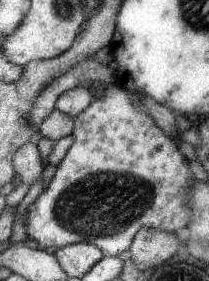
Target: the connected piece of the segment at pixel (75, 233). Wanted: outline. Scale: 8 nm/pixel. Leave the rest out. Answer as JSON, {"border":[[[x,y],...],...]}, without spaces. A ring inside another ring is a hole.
{"border":[[[112,84],[105,96],[95,100],[89,110],[75,117],[75,144],[58,166],[56,175],[39,200],[29,208],[29,236],[45,247],[64,249],[75,243],[93,243],[108,255],[129,250],[136,234],[143,228],[174,232],[191,222],[191,184],[193,172],[181,156],[179,146],[167,136],[139,106],[134,95]]]}

